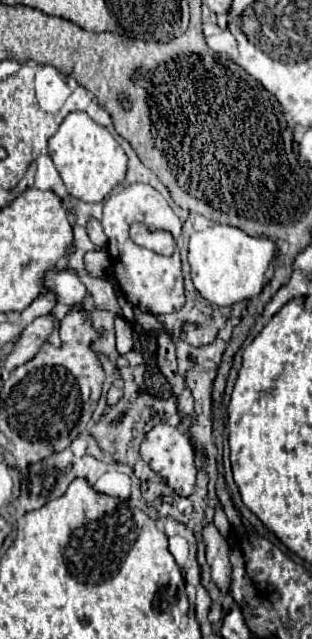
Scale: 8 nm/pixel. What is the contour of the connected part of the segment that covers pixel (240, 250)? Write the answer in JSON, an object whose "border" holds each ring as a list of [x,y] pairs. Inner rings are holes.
{"border":[[[214,225],[190,237],[188,261],[198,293],[218,307],[250,301],[268,285],[268,269],[276,255],[276,243],[264,237],[250,237],[230,225]]]}

